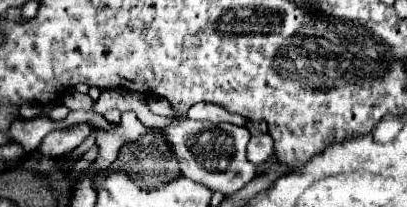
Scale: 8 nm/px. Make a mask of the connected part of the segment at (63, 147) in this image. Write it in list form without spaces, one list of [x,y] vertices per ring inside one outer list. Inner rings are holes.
[[[75,124],[75,126],[63,128],[63,130],[53,130],[43,138],[43,142],[39,146],[39,154],[41,156],[51,156],[51,158],[67,156],[87,136],[89,136],[89,124]]]

